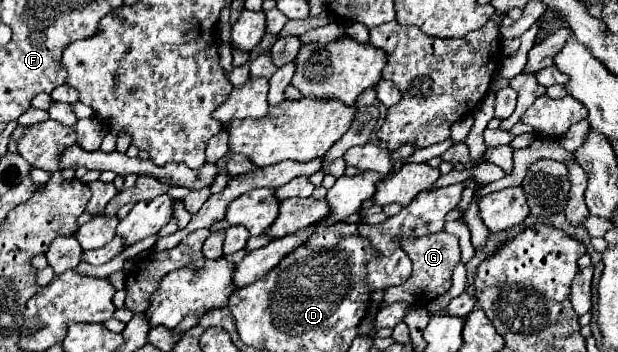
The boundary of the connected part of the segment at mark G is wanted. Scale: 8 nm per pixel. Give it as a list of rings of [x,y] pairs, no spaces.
[[[437,232],[421,238],[399,238],[399,246],[407,252],[413,262],[413,274],[401,286],[391,286],[385,290],[385,304],[407,302],[411,306],[425,306],[437,296],[445,294],[451,288],[451,274],[455,264],[460,262],[459,240],[447,232]]]

